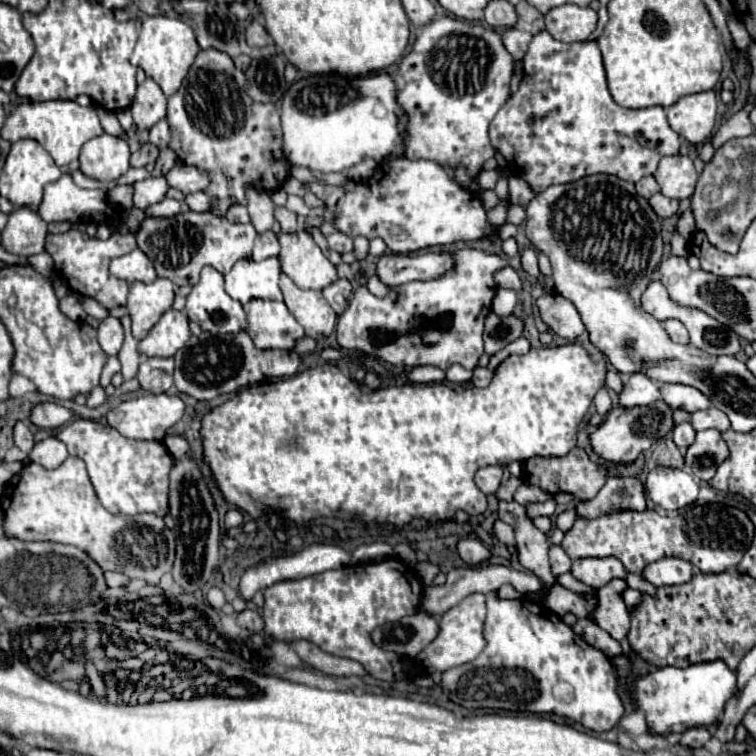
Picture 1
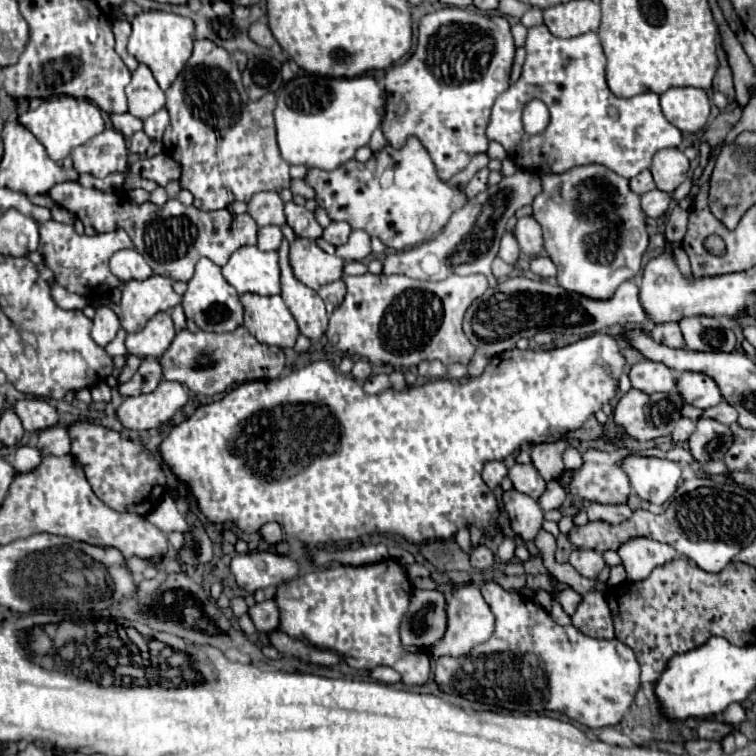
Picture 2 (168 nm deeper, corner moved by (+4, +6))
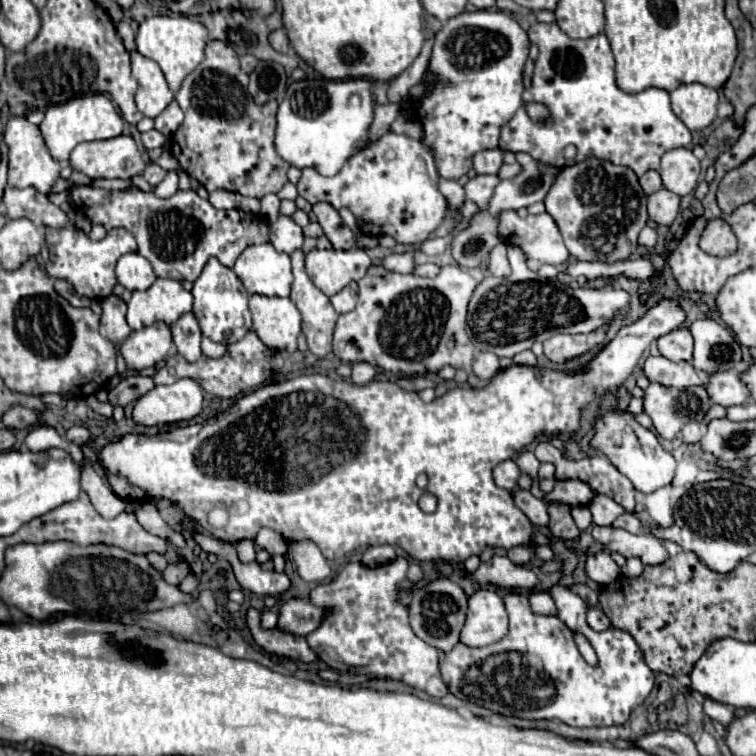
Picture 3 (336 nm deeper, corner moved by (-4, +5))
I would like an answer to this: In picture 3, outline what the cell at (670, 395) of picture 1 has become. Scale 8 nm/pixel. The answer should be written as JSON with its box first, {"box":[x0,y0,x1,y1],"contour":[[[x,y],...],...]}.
{"box":[708,372,750,406],"contour":[[[714,372],[708,382],[708,394],[710,400],[722,406],[732,404],[744,404],[750,400],[750,390],[740,380],[740,372]]]}

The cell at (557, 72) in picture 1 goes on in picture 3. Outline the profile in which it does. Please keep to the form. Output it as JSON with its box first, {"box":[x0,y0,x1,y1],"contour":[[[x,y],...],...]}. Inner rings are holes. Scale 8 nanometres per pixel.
{"box":[500,22,692,176],"contour":[[[536,22],[528,30],[530,42],[538,46],[540,56],[536,60],[532,86],[524,92],[522,100],[544,104],[550,110],[550,116],[542,122],[532,120],[526,114],[526,108],[518,108],[514,118],[502,128],[500,134],[500,148],[508,152],[526,152],[532,158],[538,158],[542,162],[554,164],[558,168],[572,166],[576,162],[582,162],[584,158],[596,156],[602,160],[608,160],[618,166],[632,168],[638,176],[642,176],[646,170],[658,170],[660,158],[664,152],[674,148],[688,148],[692,144],[692,134],[686,128],[686,124],[672,112],[670,108],[670,94],[662,88],[646,88],[638,94],[628,94],[616,86],[614,80],[614,56],[608,44],[606,34],[598,34],[586,40],[574,40],[568,38],[556,22],[552,24],[540,24]],[[568,144],[574,144],[578,148],[578,156],[574,160],[564,158],[564,148]]]}

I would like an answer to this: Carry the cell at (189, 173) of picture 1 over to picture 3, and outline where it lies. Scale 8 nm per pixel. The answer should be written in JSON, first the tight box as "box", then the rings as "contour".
{"box":[142,162,166,188],"contour":[[[148,162],[142,176],[148,180],[148,184],[150,184],[152,188],[156,188],[156,186],[162,182],[162,178],[166,176],[166,170],[162,170],[162,168],[160,168],[158,164],[154,164],[154,162]]]}

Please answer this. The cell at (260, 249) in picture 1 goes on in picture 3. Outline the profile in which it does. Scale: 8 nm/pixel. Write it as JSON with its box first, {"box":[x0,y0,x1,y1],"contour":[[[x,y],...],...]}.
{"box":[270,216,304,254],"contour":[[[280,216],[274,224],[270,224],[270,242],[278,252],[292,254],[302,248],[304,230],[288,216]]]}

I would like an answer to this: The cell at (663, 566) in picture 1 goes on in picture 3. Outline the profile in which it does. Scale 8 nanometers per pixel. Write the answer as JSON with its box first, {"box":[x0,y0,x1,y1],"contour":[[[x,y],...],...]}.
{"box":[592,526,668,564],"contour":[[[594,526],[592,536],[600,542],[608,552],[618,552],[624,558],[638,556],[644,564],[662,564],[668,558],[664,546],[650,534],[630,534],[620,528],[602,528]]]}

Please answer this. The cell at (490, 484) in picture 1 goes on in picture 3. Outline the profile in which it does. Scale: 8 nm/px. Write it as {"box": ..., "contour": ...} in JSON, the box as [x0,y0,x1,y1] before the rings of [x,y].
{"box":[494,460,520,490],"contour":[[[514,460],[500,462],[500,464],[494,468],[494,482],[496,482],[500,488],[514,490],[514,488],[516,488],[516,482],[518,482],[518,476],[520,476],[520,468],[516,466]]]}

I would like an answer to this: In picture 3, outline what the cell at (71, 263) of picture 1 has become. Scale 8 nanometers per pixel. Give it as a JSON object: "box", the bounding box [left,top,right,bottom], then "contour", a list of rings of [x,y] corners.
{"box":[46,226,136,300],"contour":[[[74,226],[66,228],[46,228],[46,244],[50,250],[48,258],[48,274],[50,278],[64,278],[68,280],[74,290],[80,296],[92,298],[92,300],[102,300],[112,294],[112,288],[116,284],[114,276],[114,266],[120,256],[134,252],[136,250],[136,240],[126,232],[124,228],[110,230],[104,240],[90,240],[82,230]]]}

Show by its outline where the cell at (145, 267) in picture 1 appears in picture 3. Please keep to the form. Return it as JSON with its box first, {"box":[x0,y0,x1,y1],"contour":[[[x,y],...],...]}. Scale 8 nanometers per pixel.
{"box":[116,252,156,292],"contour":[[[130,252],[118,260],[116,278],[126,290],[134,292],[150,288],[156,280],[156,274],[144,256],[140,256],[138,252]]]}

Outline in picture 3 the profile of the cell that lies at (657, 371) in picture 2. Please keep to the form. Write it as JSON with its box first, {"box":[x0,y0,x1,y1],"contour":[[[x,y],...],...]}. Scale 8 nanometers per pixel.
{"box":[644,356,702,388],"contour":[[[648,356],[644,364],[644,372],[650,382],[660,382],[664,386],[688,388],[702,384],[696,368],[690,362],[672,362],[664,356]]]}

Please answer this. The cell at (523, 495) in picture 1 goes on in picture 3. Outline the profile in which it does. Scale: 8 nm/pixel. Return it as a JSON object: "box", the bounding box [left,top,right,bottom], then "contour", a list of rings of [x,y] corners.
{"box":[516,452,538,478],"contour":[[[522,452],[518,458],[516,458],[516,464],[522,472],[526,472],[530,478],[538,478],[538,458],[532,454],[532,452]]]}

